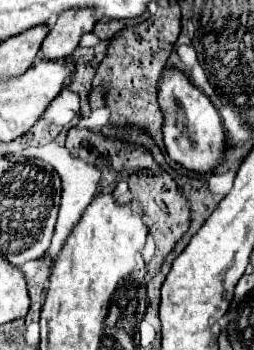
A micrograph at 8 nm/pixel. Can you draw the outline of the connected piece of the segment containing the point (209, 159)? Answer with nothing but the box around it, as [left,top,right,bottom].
[159,69,225,173]

